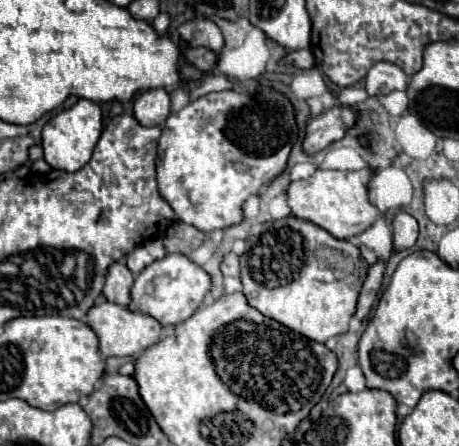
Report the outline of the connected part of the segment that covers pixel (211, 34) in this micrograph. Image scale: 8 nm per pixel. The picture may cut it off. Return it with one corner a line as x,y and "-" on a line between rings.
195,17
191,21
185,21
179,25
179,35
181,35
181,43
189,43
189,45
205,45
209,49
213,49
215,53
221,53
223,49
223,35
221,29
211,21
211,19
201,19

